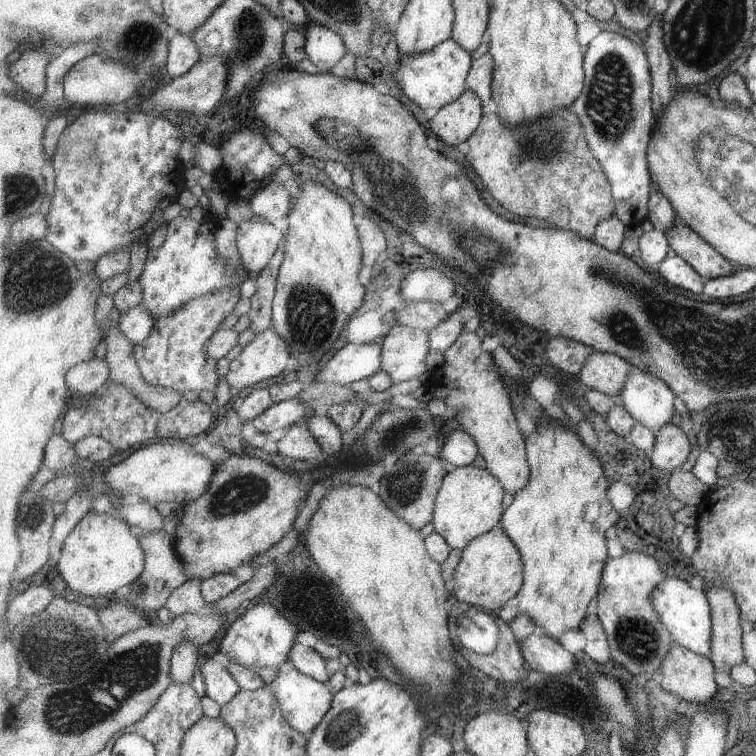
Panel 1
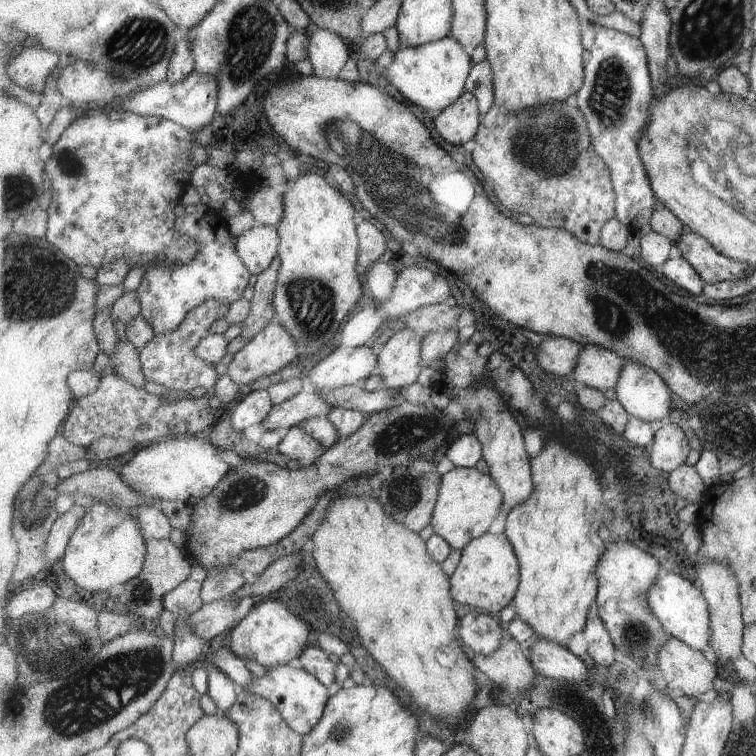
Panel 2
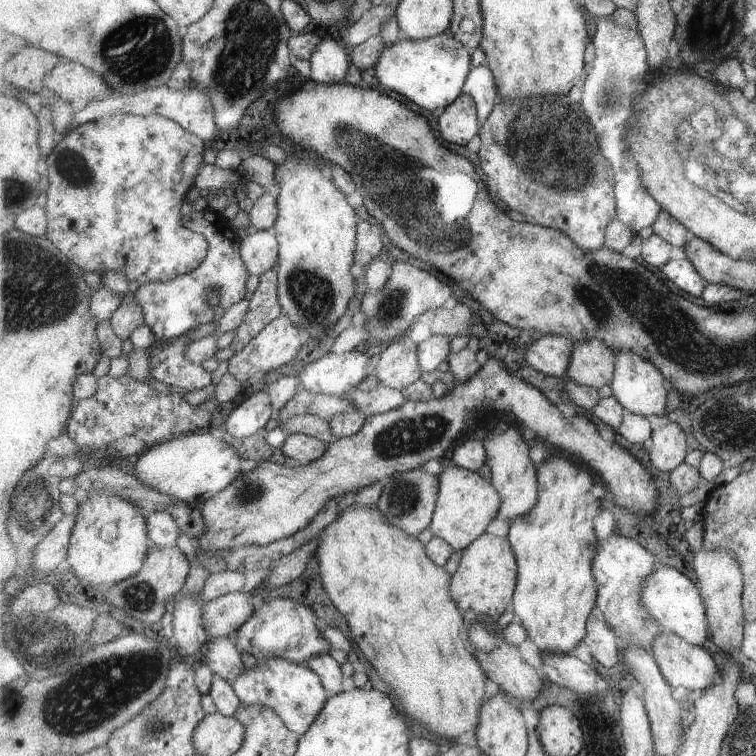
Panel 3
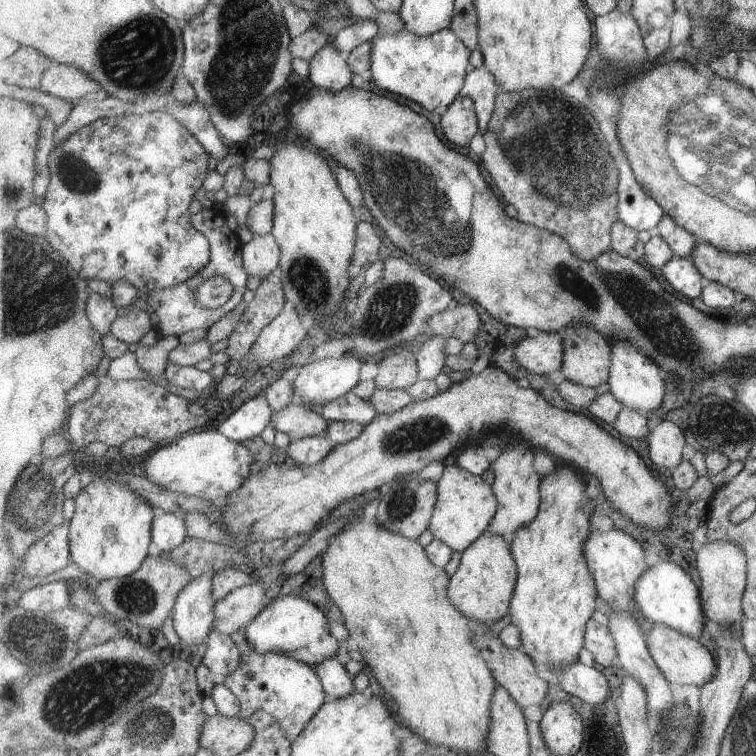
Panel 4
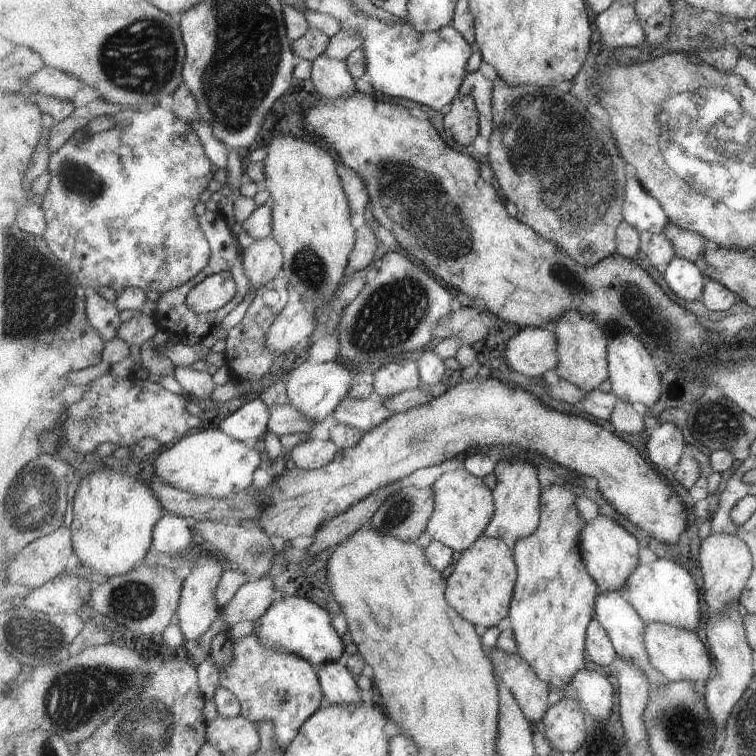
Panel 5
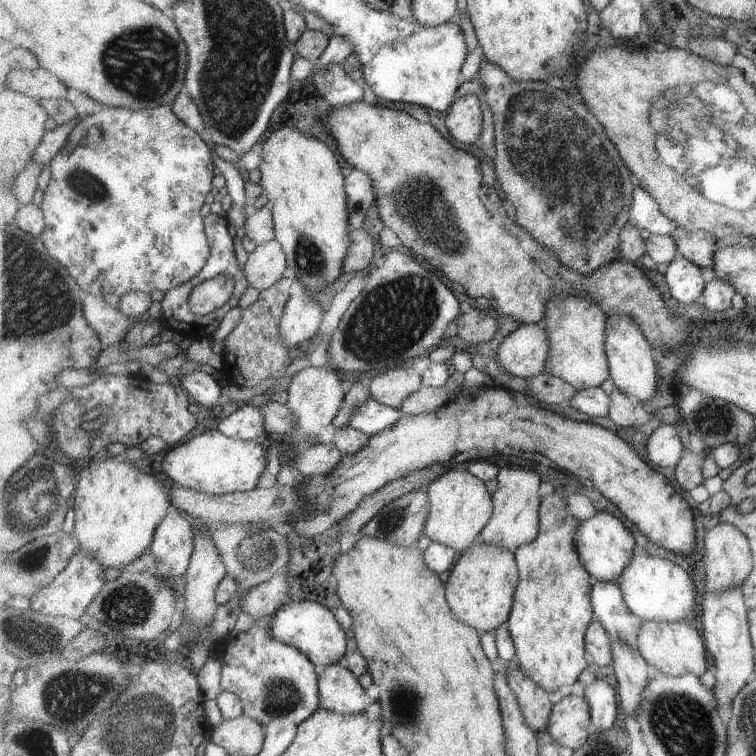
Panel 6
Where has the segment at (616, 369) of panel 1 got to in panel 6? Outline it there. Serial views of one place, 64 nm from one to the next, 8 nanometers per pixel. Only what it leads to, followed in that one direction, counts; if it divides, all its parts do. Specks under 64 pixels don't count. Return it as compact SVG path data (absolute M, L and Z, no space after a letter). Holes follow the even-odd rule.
M566 295L548 305L544 327L550 336L548 370L572 384L578 391L599 387L610 377L606 353L606 320L604 310L588 299Z

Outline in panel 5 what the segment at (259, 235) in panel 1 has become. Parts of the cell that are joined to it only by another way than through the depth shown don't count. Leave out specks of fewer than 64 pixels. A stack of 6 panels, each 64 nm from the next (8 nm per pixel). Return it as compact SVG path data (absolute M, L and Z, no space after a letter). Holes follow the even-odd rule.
M273 235L264 239L254 239L243 250L243 258L247 276L256 289L282 275L284 252Z

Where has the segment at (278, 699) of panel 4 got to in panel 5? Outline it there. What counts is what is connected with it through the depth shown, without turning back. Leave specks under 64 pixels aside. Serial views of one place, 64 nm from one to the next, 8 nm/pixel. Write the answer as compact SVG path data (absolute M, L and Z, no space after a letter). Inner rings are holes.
M254 630L234 645L232 663L220 672L220 686L230 690L239 699L245 718L256 723L262 718L271 719L276 730L276 743L287 750L302 726L325 703L318 669L297 654L264 647Z

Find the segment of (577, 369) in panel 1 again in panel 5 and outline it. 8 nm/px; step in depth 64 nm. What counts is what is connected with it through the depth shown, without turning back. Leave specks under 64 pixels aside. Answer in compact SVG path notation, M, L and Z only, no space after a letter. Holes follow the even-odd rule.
M520 328L507 343L505 351L509 367L531 378L543 378L558 368L558 336L547 328Z

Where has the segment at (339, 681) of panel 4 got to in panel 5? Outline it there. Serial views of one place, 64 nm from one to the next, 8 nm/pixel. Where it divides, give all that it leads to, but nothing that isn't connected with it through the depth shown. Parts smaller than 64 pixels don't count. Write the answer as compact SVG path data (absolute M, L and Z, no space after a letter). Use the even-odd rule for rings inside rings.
M329 661L320 665L318 677L322 682L322 689L325 696L325 703L349 704L363 703L363 691L357 684L355 675L339 661Z

